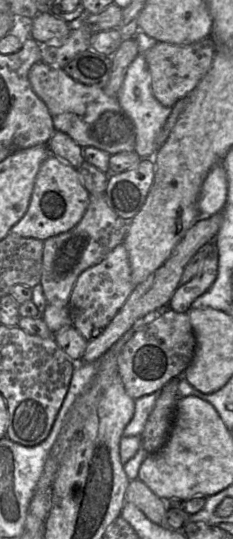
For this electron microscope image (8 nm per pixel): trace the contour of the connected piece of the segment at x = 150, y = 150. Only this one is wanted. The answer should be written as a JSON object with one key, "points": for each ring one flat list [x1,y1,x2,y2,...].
{"points":[[138,31,133,37,137,42,137,55,128,66,124,80,117,93,117,99,125,113,133,121,136,133,134,151,141,159,150,158,156,151,156,138,162,130,172,108,161,105,151,91,151,75,145,60,145,52,158,41]]}

